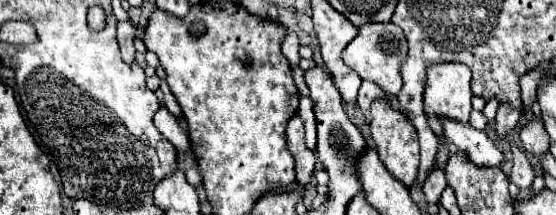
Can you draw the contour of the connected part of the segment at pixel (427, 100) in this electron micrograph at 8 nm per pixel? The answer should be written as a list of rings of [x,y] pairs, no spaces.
[[[438,63],[428,67],[428,75],[426,75],[426,91],[424,91],[424,111],[428,117],[428,125],[432,127],[434,135],[442,141],[442,147],[436,153],[436,165],[446,165],[448,161],[448,149],[446,149],[446,137],[442,131],[442,121],[444,119],[456,119],[460,123],[468,123],[470,119],[470,99],[472,99],[472,91],[470,91],[470,69],[460,65],[460,63]]]

